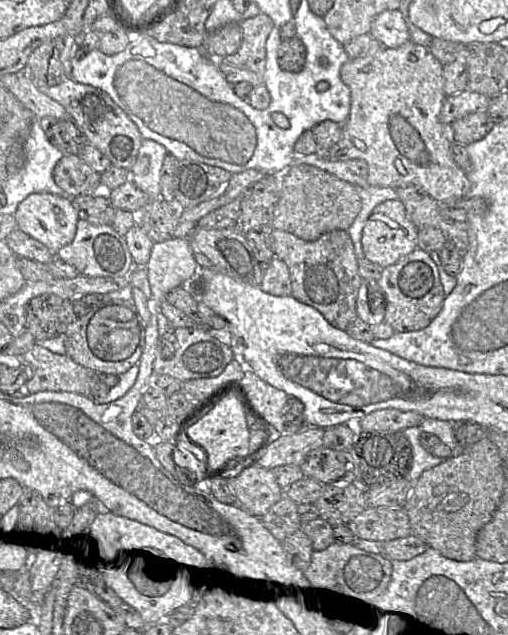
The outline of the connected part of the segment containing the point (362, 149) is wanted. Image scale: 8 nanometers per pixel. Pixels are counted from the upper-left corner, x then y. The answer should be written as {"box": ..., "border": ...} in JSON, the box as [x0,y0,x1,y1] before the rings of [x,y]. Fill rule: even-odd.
{"box":[318,41,470,203],"border":[[[408,41],[397,48],[381,48],[370,55],[349,59],[340,70],[343,83],[350,89],[350,112],[342,124],[341,138],[329,149],[318,149],[325,160],[361,159],[368,165],[365,177],[371,186],[399,188],[415,186],[439,203],[463,198],[470,189],[466,172],[451,157],[449,127],[440,121],[445,98],[443,65],[428,48]]]}

